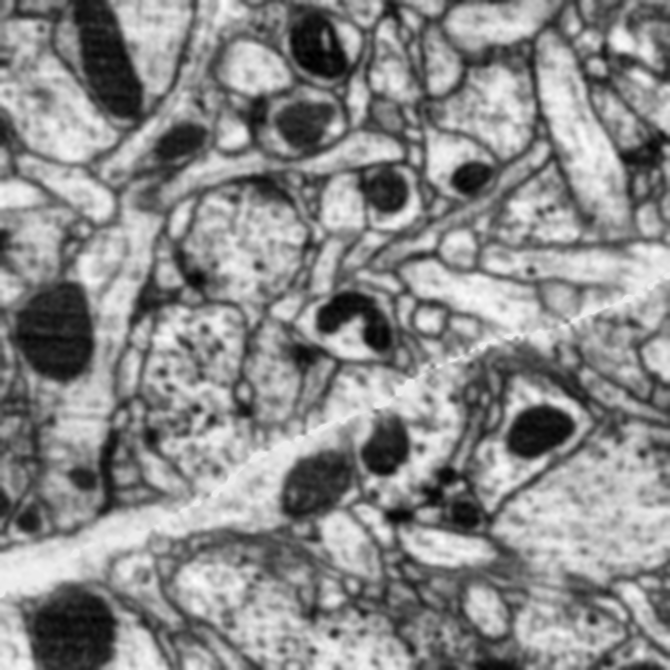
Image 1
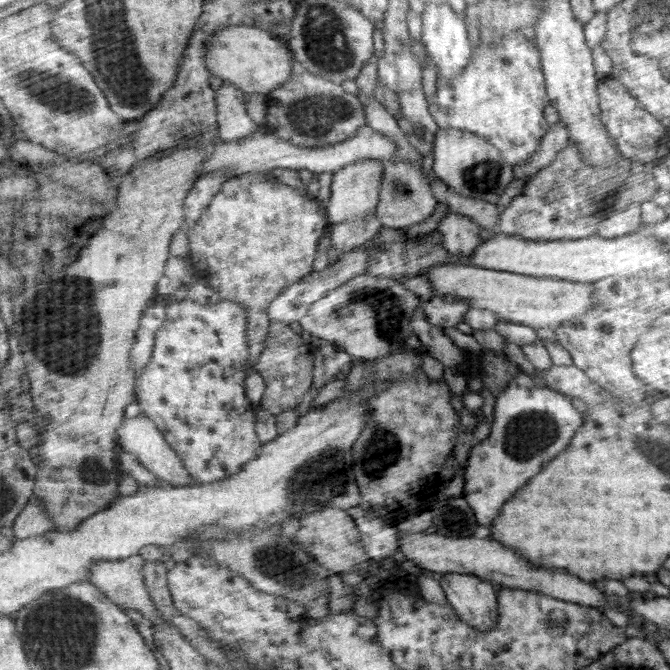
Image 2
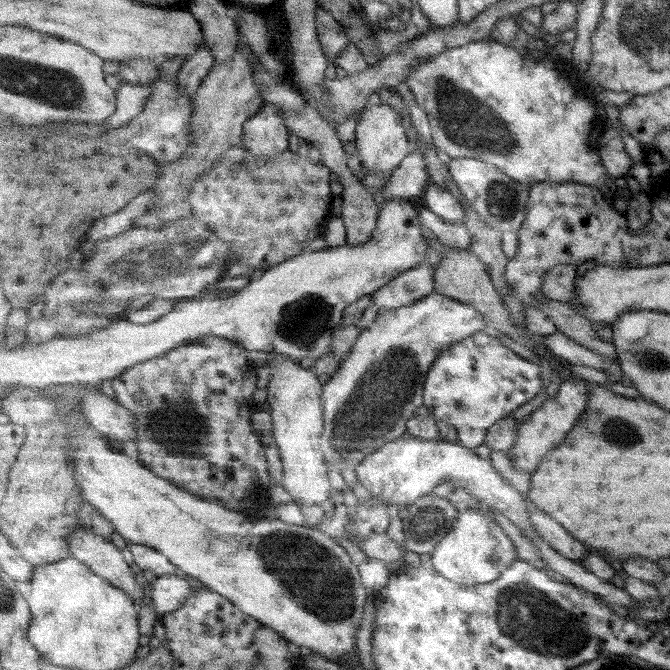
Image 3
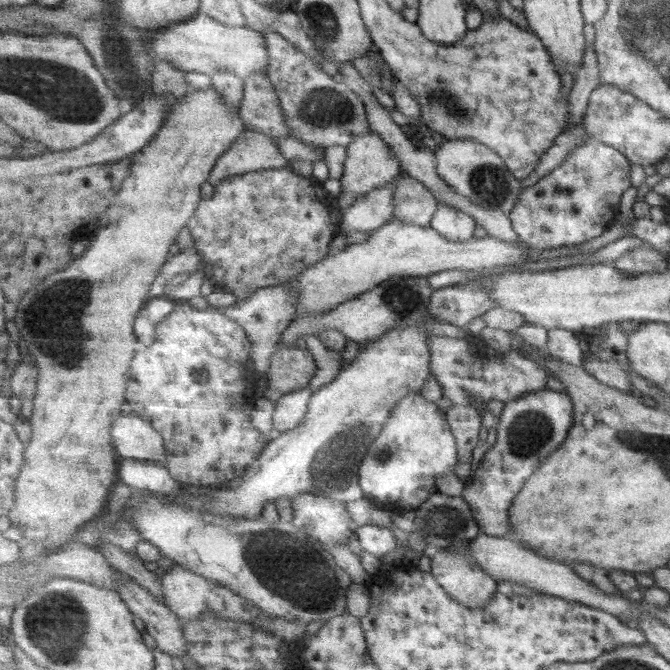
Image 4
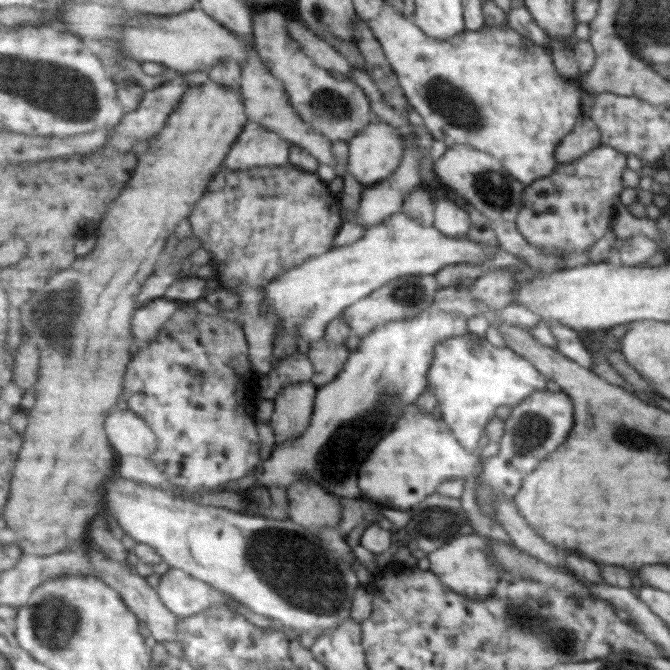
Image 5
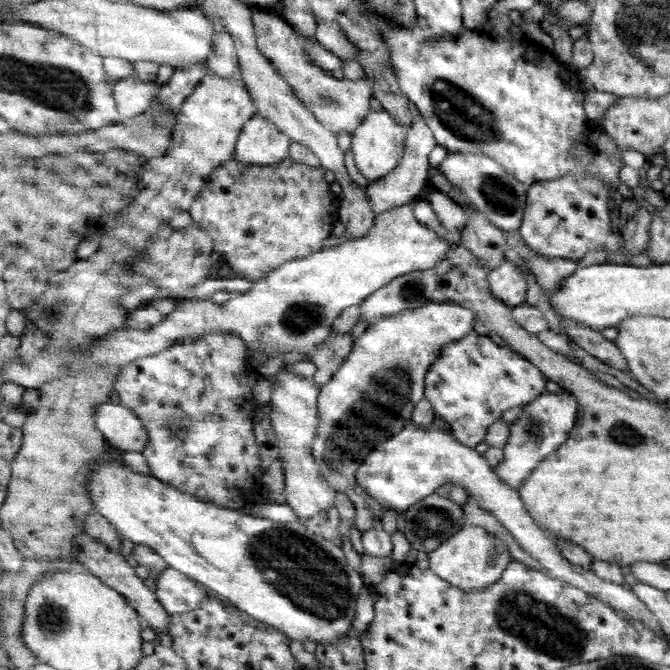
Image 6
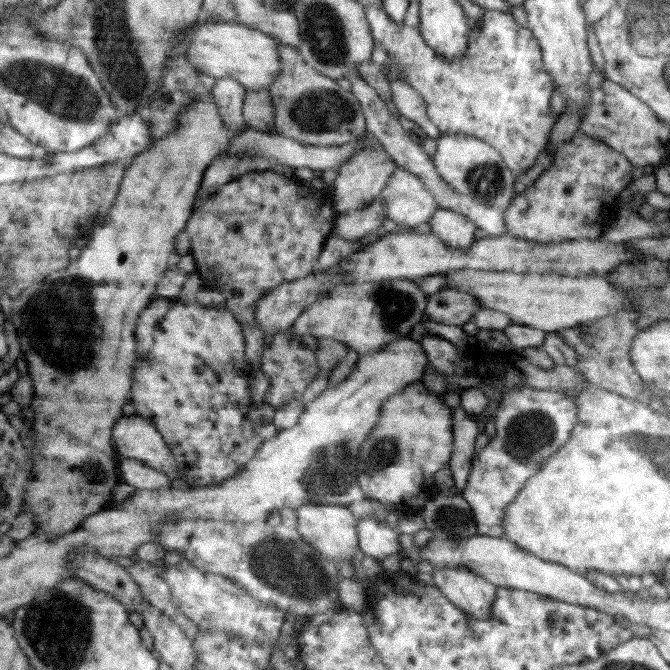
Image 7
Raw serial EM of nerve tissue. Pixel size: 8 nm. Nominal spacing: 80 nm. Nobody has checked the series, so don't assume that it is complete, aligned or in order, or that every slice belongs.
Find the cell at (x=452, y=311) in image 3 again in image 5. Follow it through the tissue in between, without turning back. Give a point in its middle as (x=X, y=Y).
(x=352, y=414)

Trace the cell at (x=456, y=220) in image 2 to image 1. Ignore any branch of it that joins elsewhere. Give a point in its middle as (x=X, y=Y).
(x=460, y=248)

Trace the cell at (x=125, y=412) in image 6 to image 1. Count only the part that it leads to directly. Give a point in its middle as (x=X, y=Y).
(x=158, y=473)

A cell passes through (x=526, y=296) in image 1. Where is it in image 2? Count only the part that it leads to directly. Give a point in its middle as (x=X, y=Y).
(x=545, y=303)

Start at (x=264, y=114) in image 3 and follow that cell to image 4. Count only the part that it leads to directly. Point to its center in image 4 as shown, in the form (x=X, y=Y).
(x=255, y=152)

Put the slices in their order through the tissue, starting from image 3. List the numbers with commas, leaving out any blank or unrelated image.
3, 6, 5, 4, 7, 2, 1

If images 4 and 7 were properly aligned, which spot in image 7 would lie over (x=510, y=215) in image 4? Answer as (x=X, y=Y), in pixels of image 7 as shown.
(x=510, y=215)

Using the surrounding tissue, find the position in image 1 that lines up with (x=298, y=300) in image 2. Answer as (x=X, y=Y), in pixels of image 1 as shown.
(x=289, y=304)

